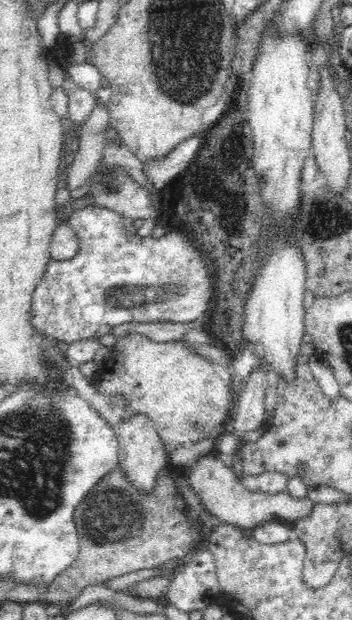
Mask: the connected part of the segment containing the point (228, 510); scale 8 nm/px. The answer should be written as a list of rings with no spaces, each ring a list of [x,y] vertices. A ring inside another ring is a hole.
[[[212,452],[198,458],[197,469],[190,472],[188,480],[191,487],[199,494],[202,505],[219,521],[242,529],[253,529],[267,521],[283,517],[295,521],[308,516],[315,505],[309,498],[295,499],[287,491],[281,493],[253,493],[238,480],[231,468],[225,466],[216,454]]]

